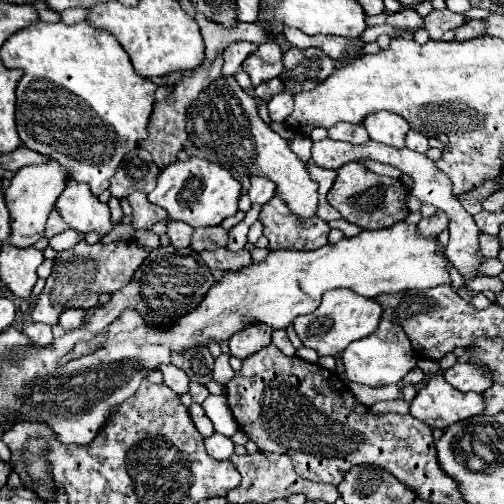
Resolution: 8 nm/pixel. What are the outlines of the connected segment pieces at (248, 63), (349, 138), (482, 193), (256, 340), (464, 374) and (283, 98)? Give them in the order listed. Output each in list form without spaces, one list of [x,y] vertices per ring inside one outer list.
[[[266,40],[248,56],[242,64],[242,68],[248,72],[252,86],[258,86],[270,78],[276,78],[282,74],[282,50],[274,40]]]
[[[338,122],[328,130],[330,138],[344,140],[350,144],[366,144],[368,132],[362,128],[362,124],[350,124],[350,122]]]
[[[494,178],[494,180],[486,180],[482,186],[466,192],[466,194],[460,194],[460,202],[464,204],[464,208],[470,212],[470,214],[478,214],[482,210],[482,202],[494,192],[496,184],[498,184],[500,178]]]
[[[250,322],[244,326],[244,330],[236,332],[230,338],[230,354],[244,360],[250,354],[258,352],[260,348],[268,346],[272,342],[272,330],[266,324]]]
[[[456,362],[444,378],[460,392],[486,392],[492,386],[492,372],[484,368],[484,364],[474,362]]]
[[[286,92],[276,94],[276,96],[268,102],[268,114],[270,114],[270,118],[272,118],[274,122],[284,122],[286,116],[292,112],[292,104],[294,104],[294,100],[292,100],[290,94],[286,94]]]

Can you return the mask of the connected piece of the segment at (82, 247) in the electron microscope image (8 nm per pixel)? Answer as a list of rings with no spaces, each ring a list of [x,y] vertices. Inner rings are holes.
[[[134,240],[112,242],[106,246],[104,244],[90,246],[88,242],[80,242],[70,250],[58,252],[58,256],[54,260],[54,268],[52,268],[54,272],[48,276],[46,286],[44,286],[42,294],[38,296],[38,302],[32,310],[32,316],[30,316],[32,322],[56,326],[62,310],[70,310],[70,308],[88,310],[92,306],[98,306],[98,296],[104,292],[112,294],[112,292],[120,290],[122,286],[126,286],[146,256],[148,256],[148,250],[136,246]]]

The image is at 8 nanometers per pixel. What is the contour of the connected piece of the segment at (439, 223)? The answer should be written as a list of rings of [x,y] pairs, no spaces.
[[[434,214],[432,218],[424,218],[418,222],[418,234],[424,238],[438,238],[448,226],[448,216],[442,214]]]

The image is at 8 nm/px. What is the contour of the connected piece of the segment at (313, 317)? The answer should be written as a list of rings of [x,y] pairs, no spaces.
[[[344,288],[344,290],[330,290],[324,294],[322,304],[306,316],[298,316],[294,320],[294,330],[298,332],[304,346],[314,348],[320,356],[336,356],[340,354],[350,342],[362,340],[370,336],[380,322],[382,306],[376,300],[358,296],[356,292]]]

